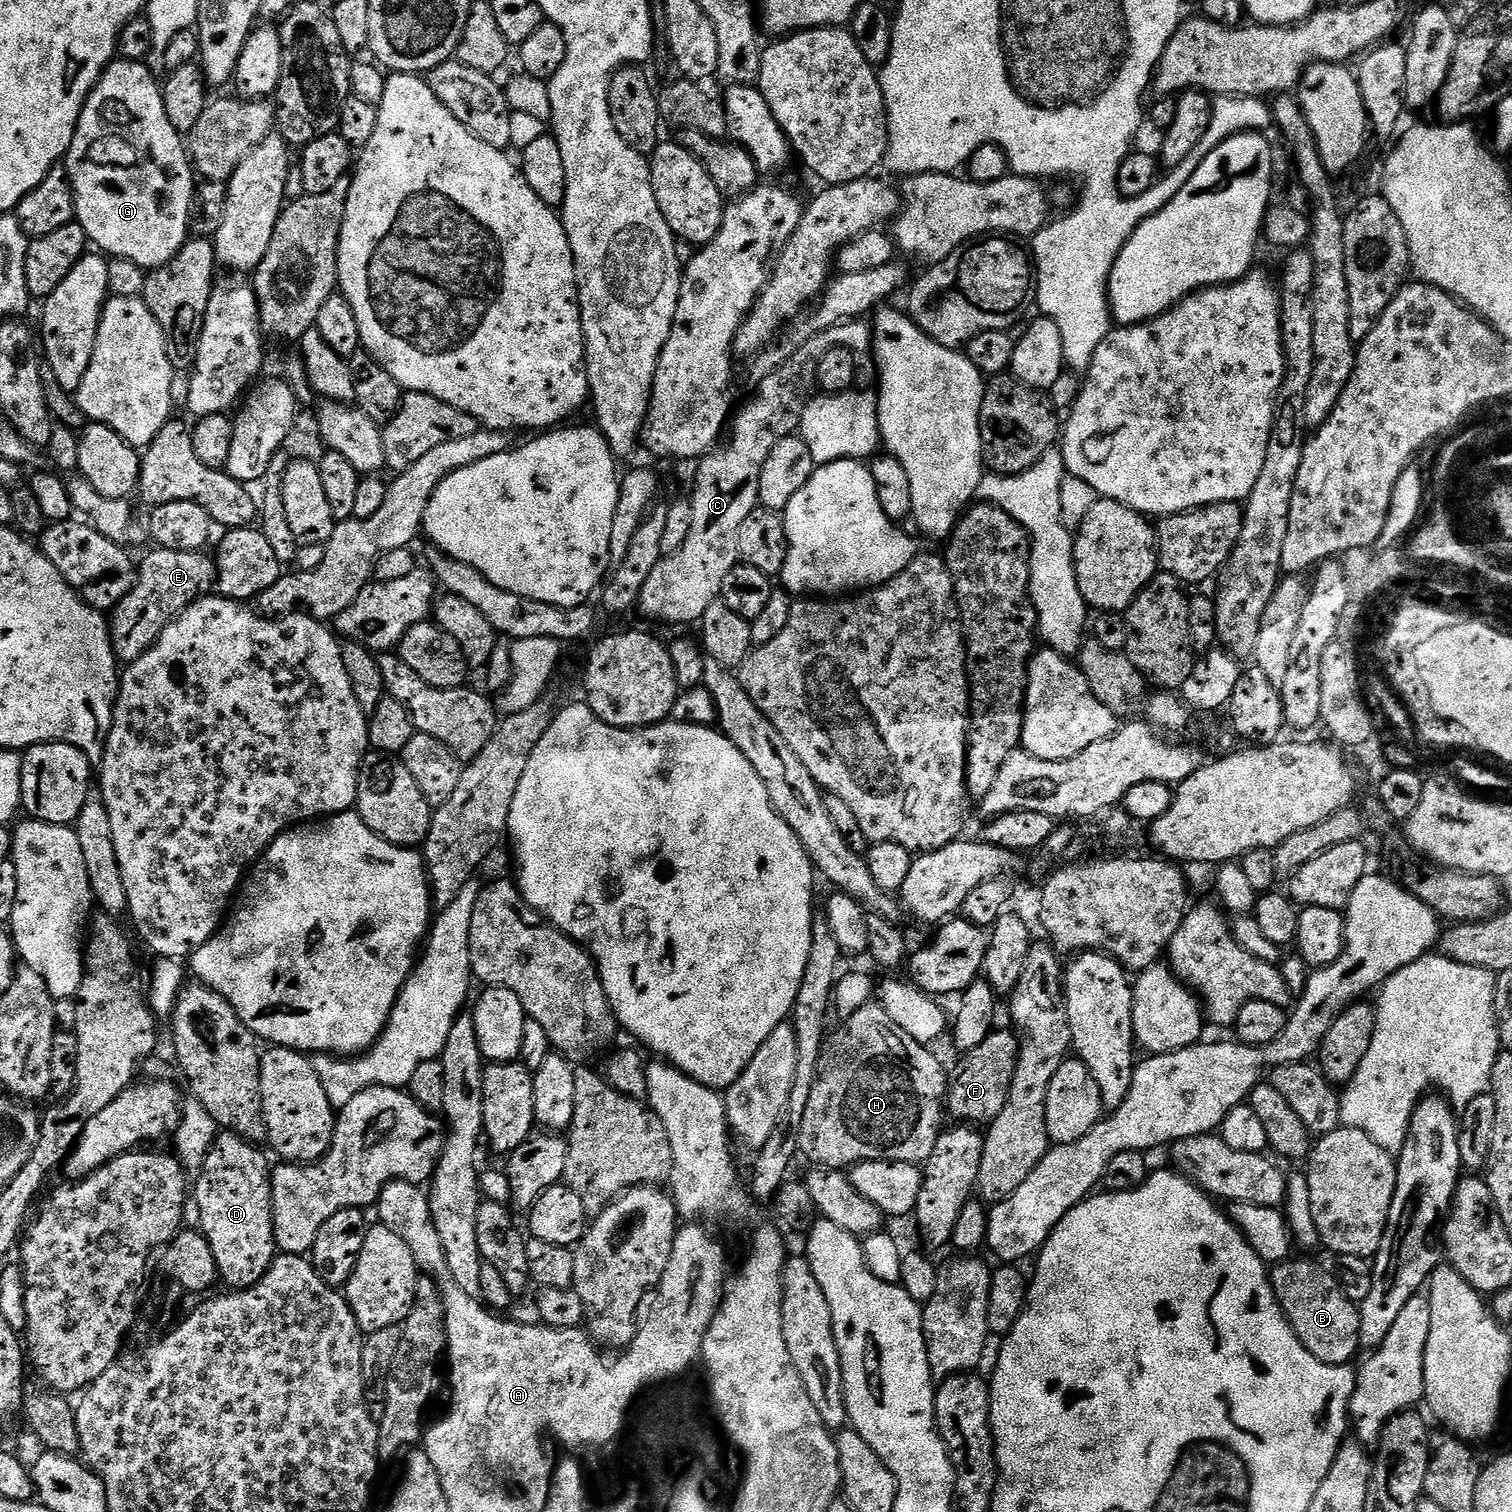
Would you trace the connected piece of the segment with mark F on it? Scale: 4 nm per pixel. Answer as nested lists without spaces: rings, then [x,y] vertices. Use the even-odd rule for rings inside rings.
[[[994,1030],[986,1042],[982,1042],[982,1046],[967,1049],[965,1056],[968,1057],[953,1070],[949,1080],[947,1077],[946,1112],[951,1119],[952,1116],[956,1119],[953,1121],[968,1126],[987,1126],[1002,1114],[1002,1106],[1006,1106],[1014,1080],[1021,1046],[1021,1037],[1012,1032]]]

